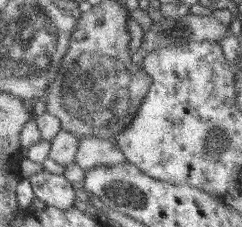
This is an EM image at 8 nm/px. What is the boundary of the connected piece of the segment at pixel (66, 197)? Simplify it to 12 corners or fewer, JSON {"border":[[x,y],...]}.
{"border":[[42,170],[27,181],[46,206],[66,211],[77,205],[62,174]]}

